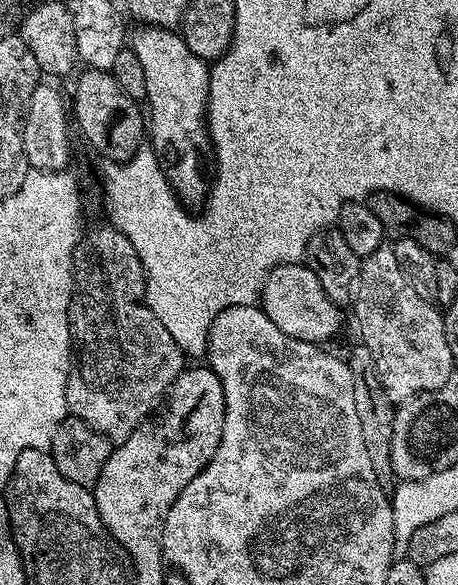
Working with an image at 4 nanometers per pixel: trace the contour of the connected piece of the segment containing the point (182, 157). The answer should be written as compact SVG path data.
M141 26L132 31L131 48L135 56L139 56L139 64L143 67L143 76L147 79L147 92L144 101L149 102L153 111L147 114L147 134L153 143L153 155L161 162L161 170L166 180L177 193L177 199L186 208L200 207L207 197L207 174L205 178L205 157L211 154L207 111L209 109L209 71L206 59L195 56L191 48L181 38L180 33L164 30L162 26Z

